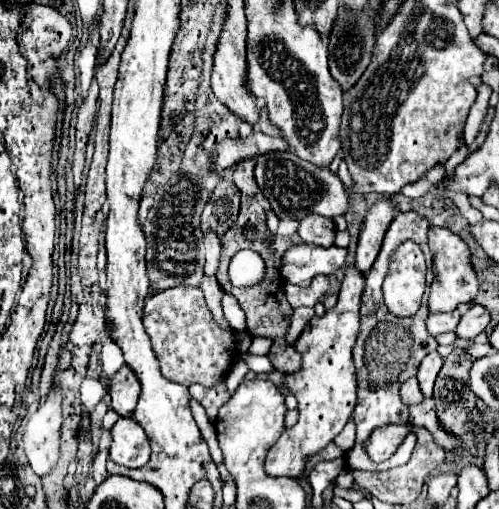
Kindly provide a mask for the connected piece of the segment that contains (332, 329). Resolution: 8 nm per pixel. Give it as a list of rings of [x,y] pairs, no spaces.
[[[348,267],[336,307],[326,311],[322,319],[314,317],[300,333],[296,351],[302,355],[302,369],[300,373],[284,377],[284,387],[288,387],[298,399],[300,419],[292,429],[286,429],[282,437],[270,447],[266,455],[268,475],[302,475],[308,457],[320,453],[348,423],[356,407],[356,369],[352,361],[352,347],[358,335],[362,289],[364,275],[354,267]]]

